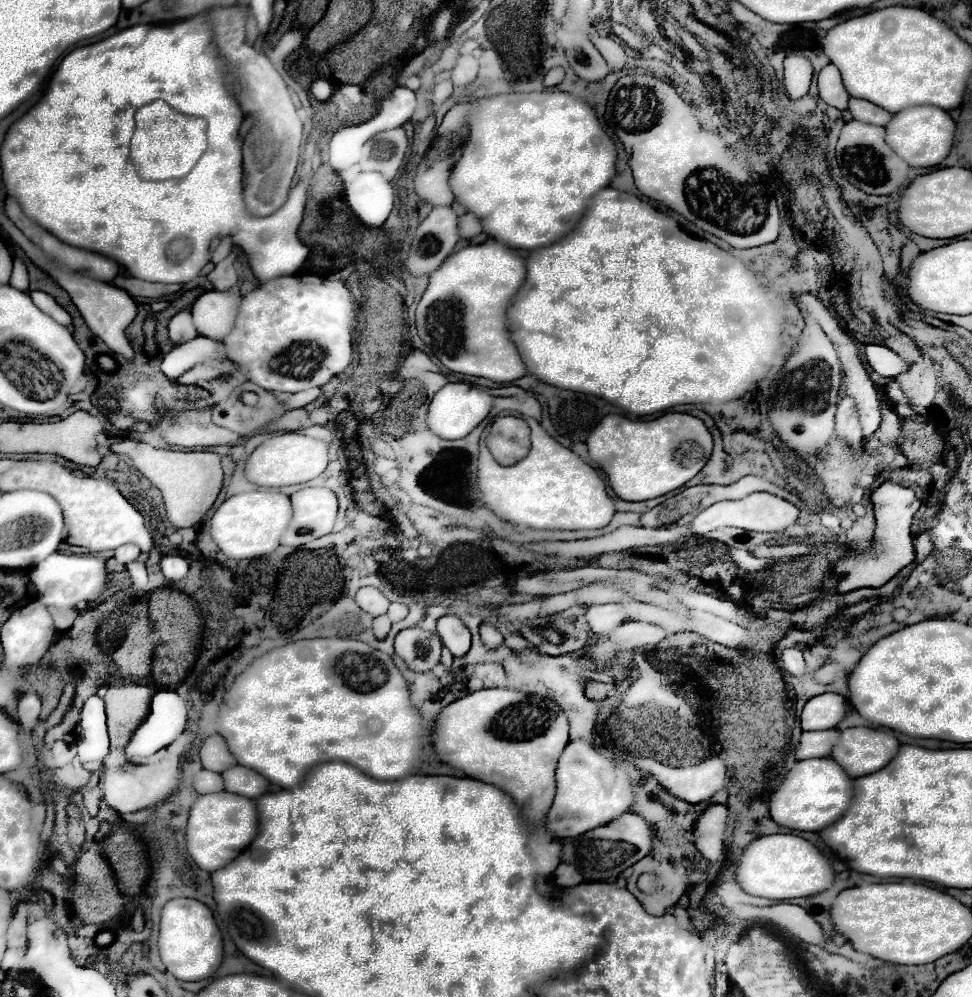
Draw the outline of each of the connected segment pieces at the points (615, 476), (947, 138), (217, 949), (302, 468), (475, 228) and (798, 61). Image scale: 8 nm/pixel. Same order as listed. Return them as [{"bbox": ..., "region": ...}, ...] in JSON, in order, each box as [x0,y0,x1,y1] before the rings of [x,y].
[{"bbox":[586,413,714,501],"region":[[[610,413],[592,429],[592,433],[586,439],[586,445],[588,445],[590,457],[608,473],[614,493],[624,501],[646,501],[682,487],[702,471],[714,447],[712,435],[706,429],[706,425],[698,417],[688,413],[664,413],[662,417],[650,419],[650,421],[632,421],[624,415]]]},{"bbox":[886,107,956,167],"region":[[[910,107],[908,111],[896,113],[886,129],[890,147],[900,157],[904,157],[906,163],[912,163],[912,167],[936,167],[948,157],[950,149],[954,147],[956,121],[948,111],[940,107]]]},{"bbox":[158,899,224,981],"region":[[[172,899],[164,905],[158,947],[166,971],[180,981],[210,979],[224,959],[222,931],[212,915],[212,909],[198,899]]]},{"bbox":[246,433,328,487],"region":[[[284,433],[266,439],[246,461],[248,481],[260,487],[284,487],[316,479],[328,467],[328,445],[320,439],[306,437],[302,433]]]},{"bbox":[460,213,482,239],"region":[[[466,213],[460,217],[460,235],[464,239],[472,239],[474,235],[482,233],[482,221],[474,213]]]},{"bbox":[784,51,812,99],"region":[[[790,51],[784,59],[784,85],[790,99],[800,99],[808,93],[812,83],[812,63],[800,51]]]}]

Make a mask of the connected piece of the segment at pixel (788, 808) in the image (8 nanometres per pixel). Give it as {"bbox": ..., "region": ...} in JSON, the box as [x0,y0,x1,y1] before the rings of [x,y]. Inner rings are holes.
{"bbox":[770,759,854,831],"region":[[[806,759],[798,761],[794,769],[784,777],[778,789],[770,797],[770,815],[772,819],[794,831],[822,831],[836,823],[844,811],[848,811],[854,797],[854,779],[832,759]]]}

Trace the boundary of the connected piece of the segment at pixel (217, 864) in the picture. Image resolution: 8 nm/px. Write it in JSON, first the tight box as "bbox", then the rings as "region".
{"bbox":[186,791,258,871],"region":[[[230,791],[200,795],[190,809],[186,825],[186,843],[192,859],[204,871],[218,871],[232,863],[258,835],[258,809],[252,799],[232,795]]]}

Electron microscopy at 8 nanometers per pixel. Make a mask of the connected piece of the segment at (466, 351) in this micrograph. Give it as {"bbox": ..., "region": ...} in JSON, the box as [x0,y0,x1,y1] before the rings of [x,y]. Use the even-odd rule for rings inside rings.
{"bbox":[416,239,528,383],"region":[[[488,239],[452,253],[432,275],[416,307],[418,335],[454,373],[510,383],[528,373],[506,327],[506,309],[526,279],[526,259],[502,241]]]}

